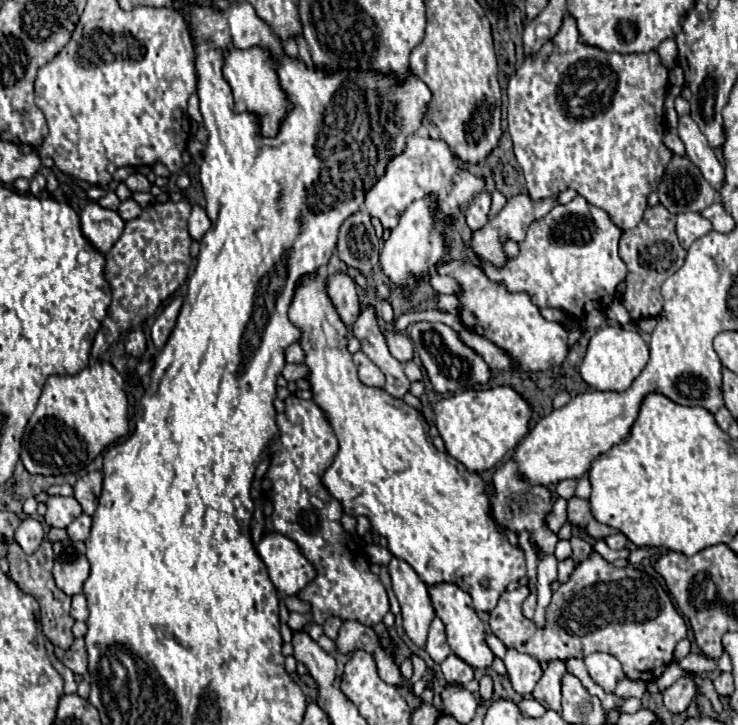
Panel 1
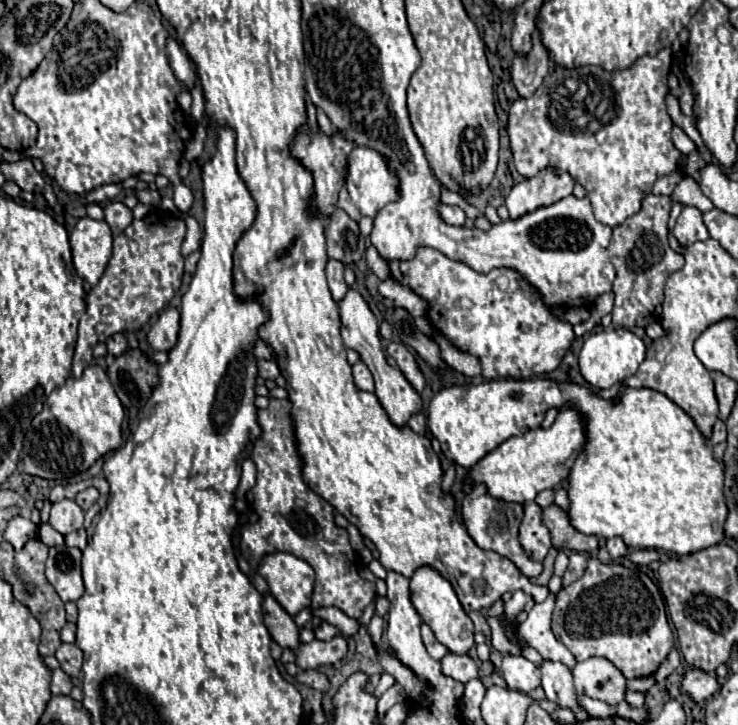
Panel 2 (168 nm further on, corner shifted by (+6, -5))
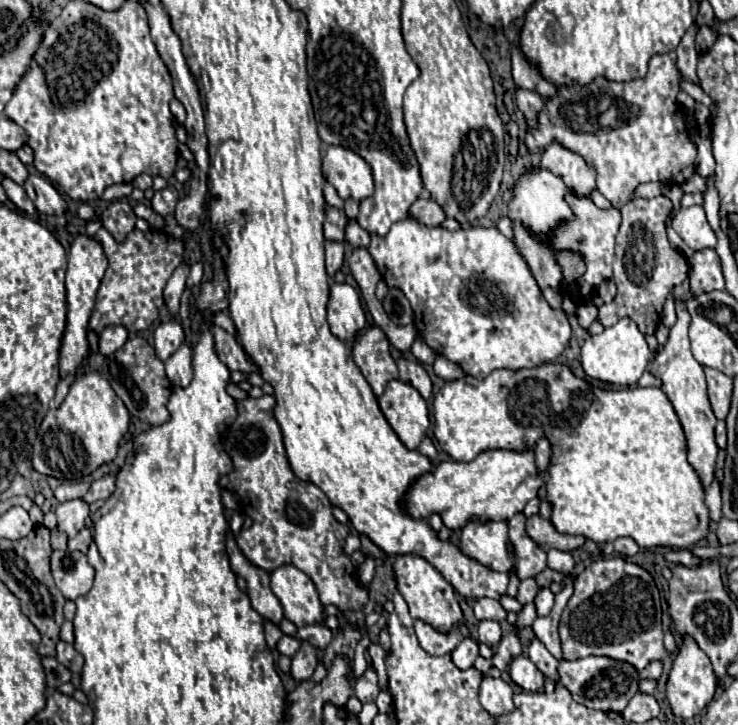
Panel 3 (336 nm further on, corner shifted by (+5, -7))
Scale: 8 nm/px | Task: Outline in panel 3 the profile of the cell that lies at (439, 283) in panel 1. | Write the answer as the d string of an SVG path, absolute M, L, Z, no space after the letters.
M347 219L347 225L345 225L345 241L351 243L353 247L367 247L369 245L369 233L363 231L357 221Z

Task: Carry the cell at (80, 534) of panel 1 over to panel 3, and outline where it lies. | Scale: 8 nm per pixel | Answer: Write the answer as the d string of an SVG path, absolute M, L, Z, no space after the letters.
M84 527L83 531L79 531L77 537L69 539L69 549L71 549L71 551L87 553L87 549L89 549L89 545L91 545L92 541L92 529L90 527Z

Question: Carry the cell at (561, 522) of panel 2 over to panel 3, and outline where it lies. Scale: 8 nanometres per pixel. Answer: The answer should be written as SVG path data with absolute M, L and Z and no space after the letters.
M531 515L531 519L527 519L527 523L525 523L525 529L527 529L527 535L543 551L549 551L553 547L561 549L561 551L573 551L585 543L585 537L563 535L563 533L555 531L555 527L551 527L551 521L541 519L539 515Z

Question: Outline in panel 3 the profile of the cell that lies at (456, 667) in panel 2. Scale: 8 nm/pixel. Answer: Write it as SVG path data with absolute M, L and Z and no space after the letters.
M467 637L463 639L451 653L453 657L453 663L459 667L459 669L469 669L473 667L473 661L477 659L479 655L479 643L473 639L473 637Z

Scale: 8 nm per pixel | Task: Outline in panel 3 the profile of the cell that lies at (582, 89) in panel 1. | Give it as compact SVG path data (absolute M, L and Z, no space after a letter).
M671 51L651 57L647 77L643 79L613 83L599 77L585 87L579 87L579 85L559 87L555 99L545 99L545 107L539 113L537 129L527 133L525 145L529 147L529 151L539 151L539 149L545 149L547 143L559 139L563 147L583 155L597 171L597 189L617 209L631 199L633 189L641 183L673 181L673 185L681 185L695 173L697 145L692 137L694 129L692 121L684 109L680 110L675 99L681 89L679 83L681 83L681 75L677 71L677 55L675 51Z

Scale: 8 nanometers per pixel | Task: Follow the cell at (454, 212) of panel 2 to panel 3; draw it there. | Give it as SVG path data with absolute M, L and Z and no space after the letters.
M417 199L417 201L409 207L409 217L411 217L413 221L425 225L425 227L437 227L437 225L441 225L441 221L445 219L443 209L441 209L437 203L429 201L429 199Z

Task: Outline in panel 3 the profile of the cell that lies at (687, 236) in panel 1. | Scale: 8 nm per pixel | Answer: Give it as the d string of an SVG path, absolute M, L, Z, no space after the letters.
M699 205L693 207L681 207L681 211L673 217L671 227L677 231L677 235L693 249L701 251L705 247L715 247L717 239L713 229L707 223L705 211Z

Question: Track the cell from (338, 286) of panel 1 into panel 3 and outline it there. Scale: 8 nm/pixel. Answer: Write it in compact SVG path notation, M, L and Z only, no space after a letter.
M325 241L325 263L327 263L329 277L333 277L335 271L341 269L343 251L345 251L345 245L341 241Z

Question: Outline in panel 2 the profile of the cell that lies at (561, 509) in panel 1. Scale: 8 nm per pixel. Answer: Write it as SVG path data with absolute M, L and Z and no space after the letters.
M534 501L524 505L524 519L520 525L520 543L536 561L544 561L550 549L550 531L542 519L542 507Z

